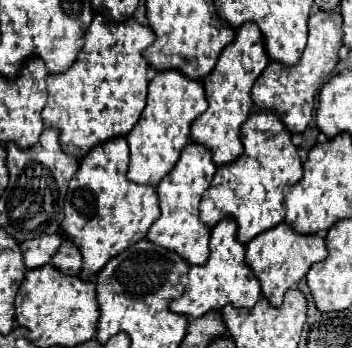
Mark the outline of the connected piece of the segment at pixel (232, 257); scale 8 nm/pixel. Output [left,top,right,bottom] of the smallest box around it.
[169,219,261,319]

